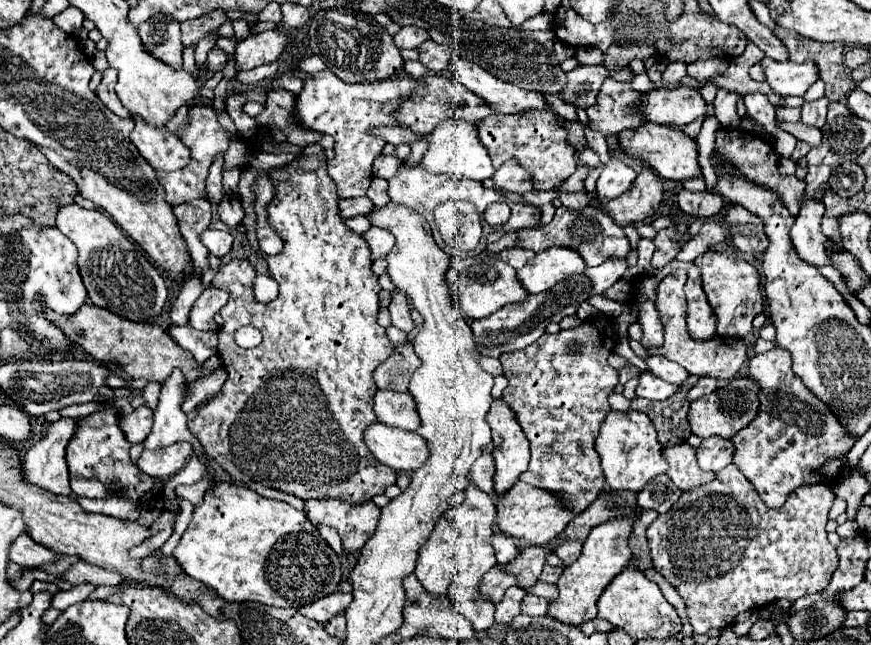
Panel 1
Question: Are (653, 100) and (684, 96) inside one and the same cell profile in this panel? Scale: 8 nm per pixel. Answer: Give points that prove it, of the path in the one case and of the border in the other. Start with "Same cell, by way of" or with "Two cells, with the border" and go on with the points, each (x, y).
Same cell, by way of (668, 108)

